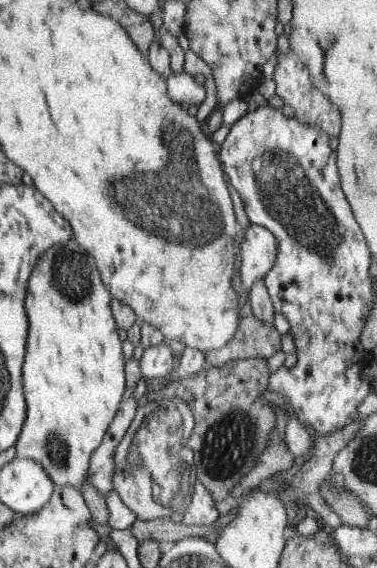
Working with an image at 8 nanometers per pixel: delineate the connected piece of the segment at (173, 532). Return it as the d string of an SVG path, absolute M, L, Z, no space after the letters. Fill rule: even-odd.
M170 516L166 518L156 518L146 521L140 521L136 519L129 529L132 534L138 540L138 544L144 542L144 540L152 540L161 543L162 541L174 541L180 542L186 537L197 538L198 540L203 537L203 535L212 535L216 533L219 535L220 529L225 527L222 525L217 525L216 522L212 522L208 525L188 525L183 522L174 523L170 521Z

